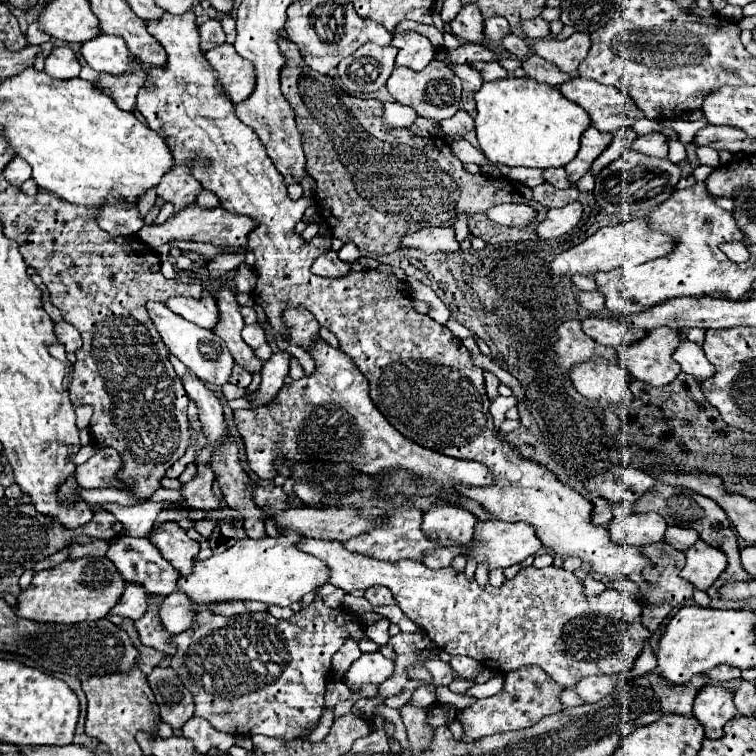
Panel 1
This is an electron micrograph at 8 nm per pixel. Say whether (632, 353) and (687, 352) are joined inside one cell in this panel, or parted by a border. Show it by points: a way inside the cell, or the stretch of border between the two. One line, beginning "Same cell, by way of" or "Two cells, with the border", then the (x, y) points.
Two cells, with the border (681, 372), (679, 363), (673, 358), (673, 354), (675, 353), (675, 350), (677, 350), (677, 348), (681, 345), (682, 339), (685, 338)

